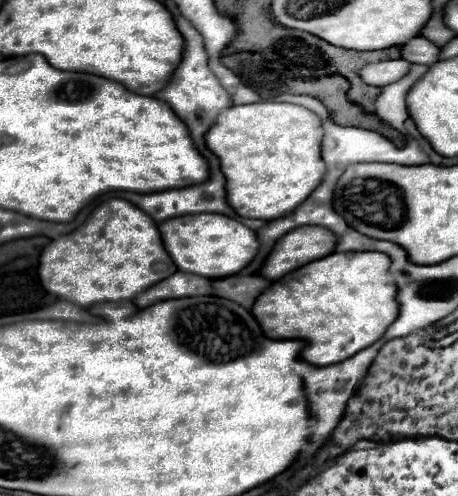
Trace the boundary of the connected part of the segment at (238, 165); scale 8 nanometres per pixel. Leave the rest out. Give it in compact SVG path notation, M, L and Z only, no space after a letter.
M255 102L227 108L227 112L219 116L215 126L207 130L205 142L221 162L221 172L225 176L227 188L227 204L231 204L231 208L241 218L259 218L269 222L293 212L295 206L299 206L321 182L321 176L325 174L325 164L321 160L321 138L321 120L311 110L297 104Z

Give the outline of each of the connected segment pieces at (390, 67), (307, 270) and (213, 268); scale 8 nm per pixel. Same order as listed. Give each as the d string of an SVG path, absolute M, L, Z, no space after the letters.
M385 60L385 62L375 62L375 64L365 64L359 70L359 76L363 82L371 86L385 86L391 82L397 82L409 72L409 62L405 60Z
M333 252L321 260L313 260L295 272L289 272L289 280L283 276L273 282L267 290L259 294L255 300L251 314L259 320L263 334L269 338L291 338L305 340L305 348L301 350L301 360L313 366L329 366L341 360L347 360L355 352L377 342L387 324L395 320L397 300L395 300L395 282L389 276L391 260L381 252Z
M199 214L199 216L175 216L175 220L163 220L157 224L163 246L167 248L177 270L191 272L207 278L225 278L245 268L257 254L259 242L253 230L223 214Z

